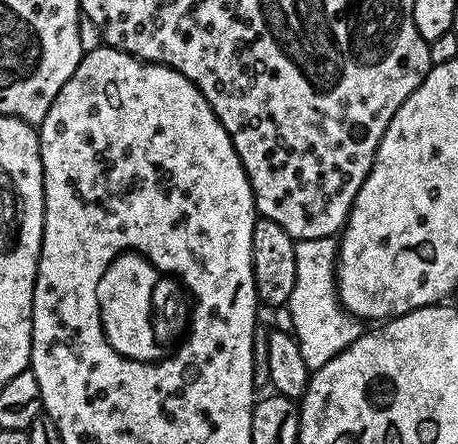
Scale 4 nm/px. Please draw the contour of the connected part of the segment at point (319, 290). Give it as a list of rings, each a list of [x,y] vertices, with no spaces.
[[[320,237],[318,240],[298,240],[295,246],[295,264],[297,275],[294,289],[286,307],[290,318],[290,330],[302,360],[309,371],[326,364],[340,351],[344,351],[364,332],[363,323],[354,318],[340,305],[336,295],[335,263],[338,242],[335,237]]]

